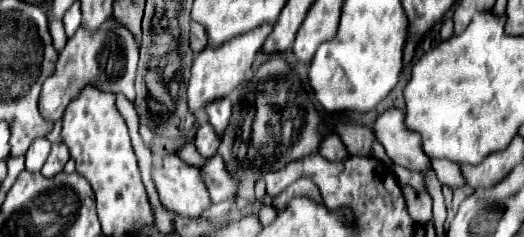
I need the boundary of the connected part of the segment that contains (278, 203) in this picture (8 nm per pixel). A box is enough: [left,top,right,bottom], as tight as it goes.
[271,178,321,212]

